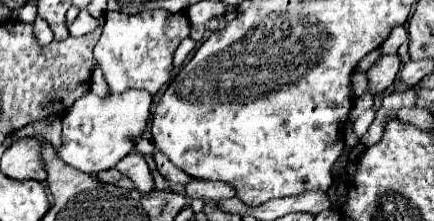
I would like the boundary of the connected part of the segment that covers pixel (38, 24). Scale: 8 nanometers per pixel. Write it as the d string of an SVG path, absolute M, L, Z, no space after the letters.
M36 17L32 25L34 25L34 35L36 35L36 39L38 39L40 45L48 45L54 39L52 29L48 27L46 21L42 21L42 17Z

